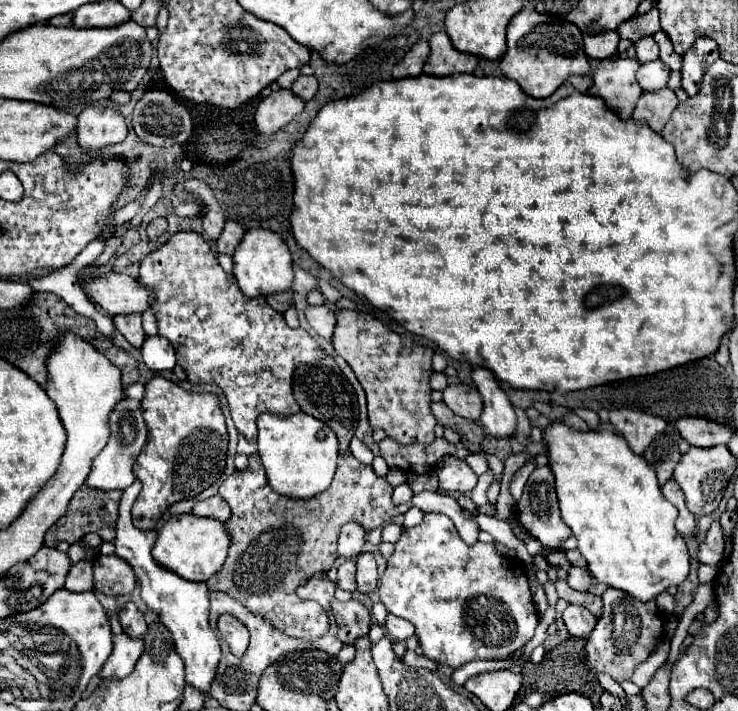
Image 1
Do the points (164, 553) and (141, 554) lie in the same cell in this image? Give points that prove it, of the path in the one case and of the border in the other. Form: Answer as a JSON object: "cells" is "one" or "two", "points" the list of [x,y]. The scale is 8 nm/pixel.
{"cells":"two","points":[[158,532],[152,551],[155,562],[164,569],[185,578],[185,580],[206,583]]}

